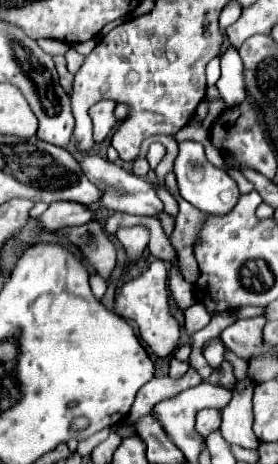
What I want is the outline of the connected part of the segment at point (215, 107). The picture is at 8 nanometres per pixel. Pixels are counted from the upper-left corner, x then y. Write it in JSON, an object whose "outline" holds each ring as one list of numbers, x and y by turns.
{"outline":[[207,101,209,103,209,115,207,119,203,121,203,127,205,129,211,129,211,123,215,121,215,117,219,117,219,113,225,109,225,103,223,101]]}

